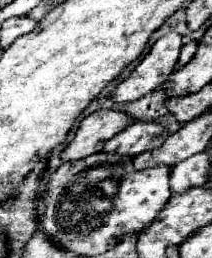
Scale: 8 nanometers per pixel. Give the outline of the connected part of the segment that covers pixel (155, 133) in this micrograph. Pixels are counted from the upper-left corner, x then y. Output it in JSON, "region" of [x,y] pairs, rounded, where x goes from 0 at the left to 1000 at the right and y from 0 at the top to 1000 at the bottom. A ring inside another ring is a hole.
{"region":[[[637,469],[533,539],[514,539],[486,570],[495,593],[561,593],[590,609],[646,609],[703,578],[769,562],[788,539],[788,500],[741,477]]]}

